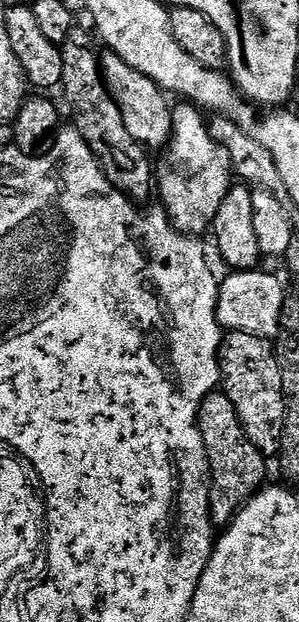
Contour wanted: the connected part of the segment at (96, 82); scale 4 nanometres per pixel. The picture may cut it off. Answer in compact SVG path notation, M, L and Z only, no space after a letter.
M73 27L60 51L62 90L64 89L64 97L76 116L74 128L98 159L100 169L113 190L133 203L144 203L154 193L154 169L152 173L152 161L148 158L150 153L134 139L134 135L130 135L130 131L126 131L126 123L122 123L122 111L118 111L114 99L108 94L108 88L104 86L97 42L93 34L89 33L80 27Z

